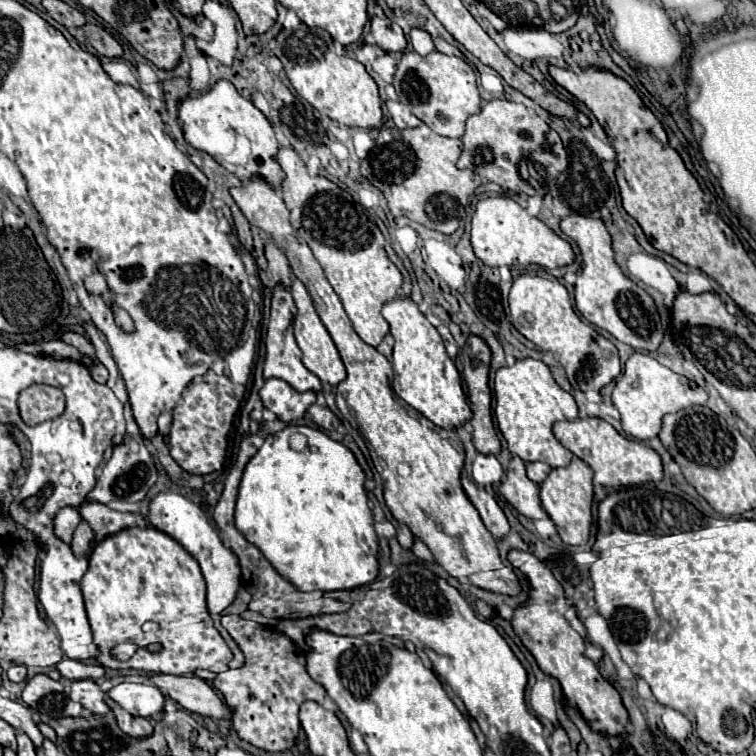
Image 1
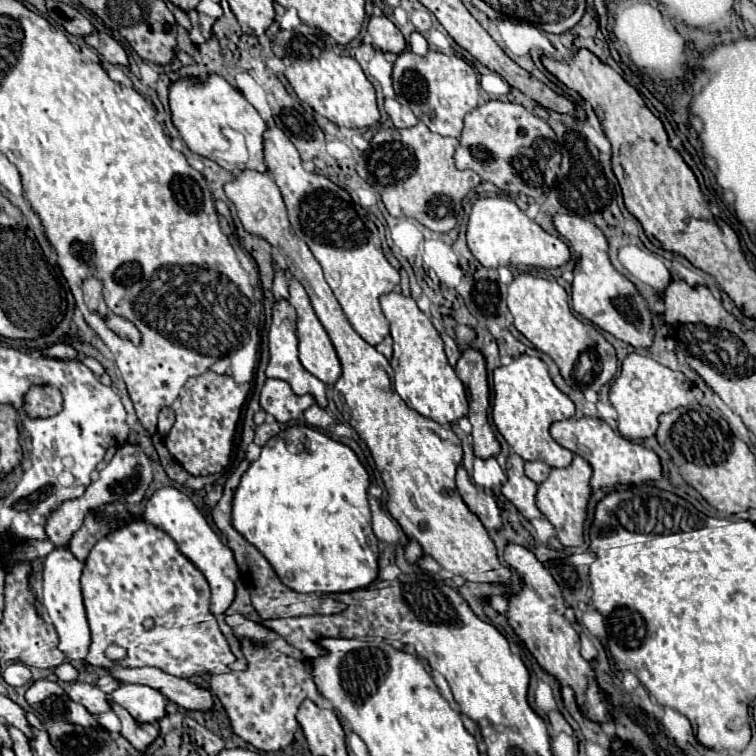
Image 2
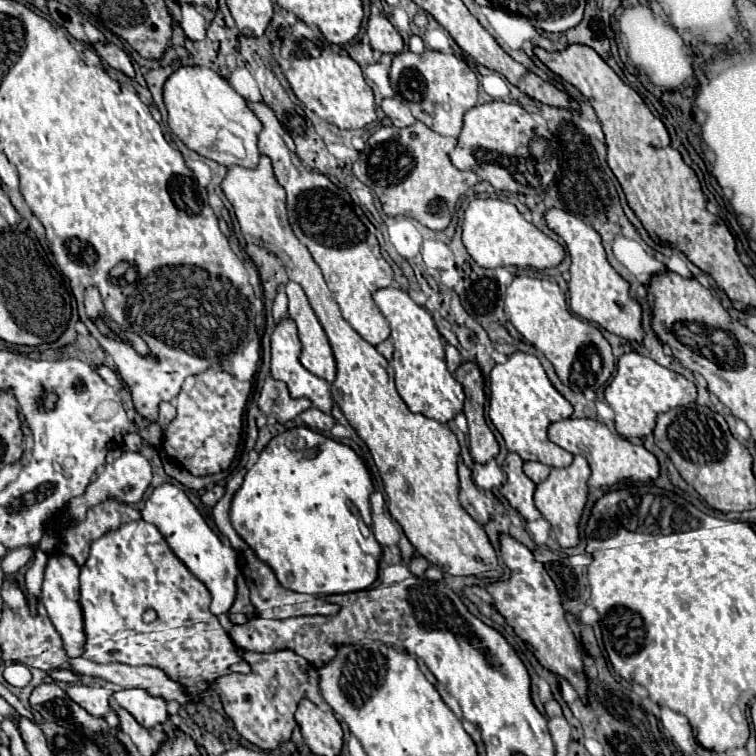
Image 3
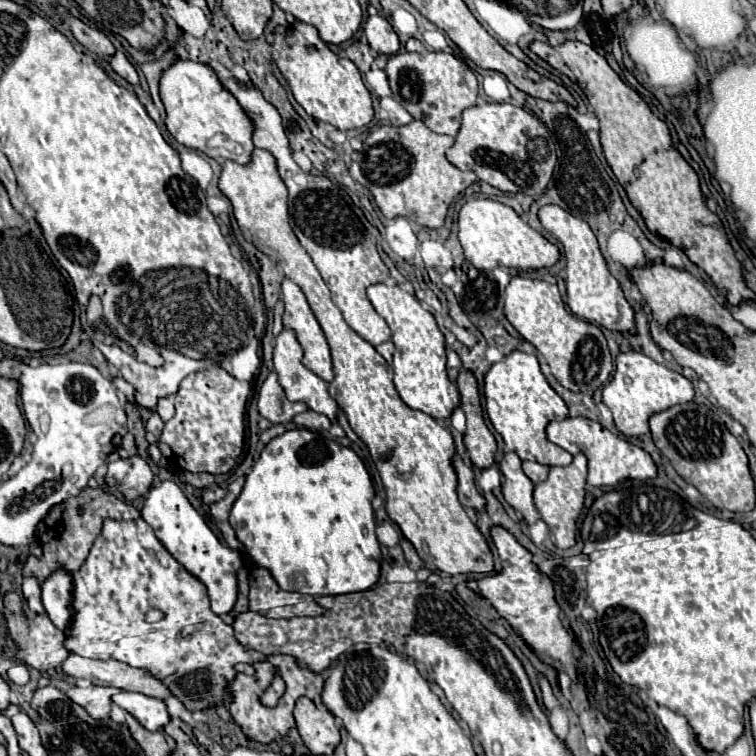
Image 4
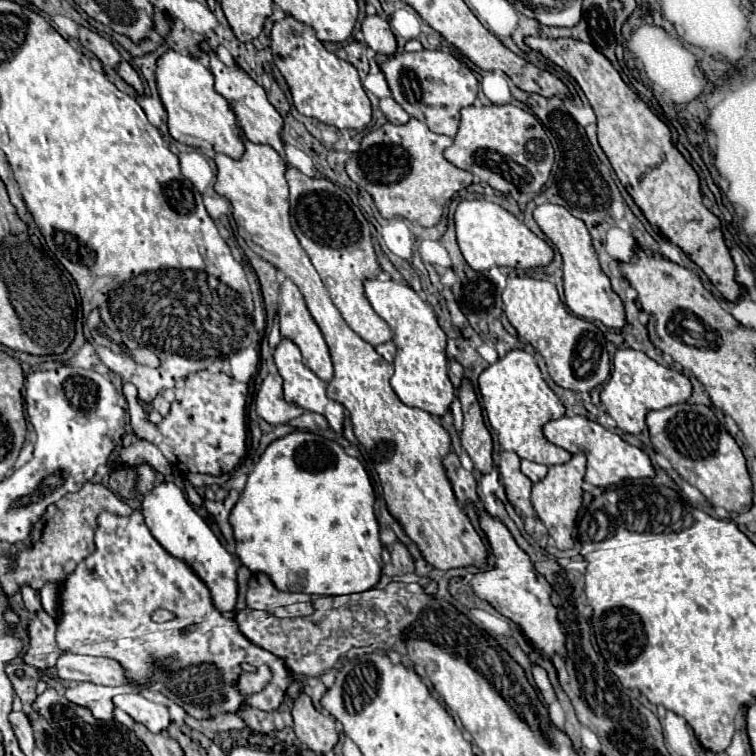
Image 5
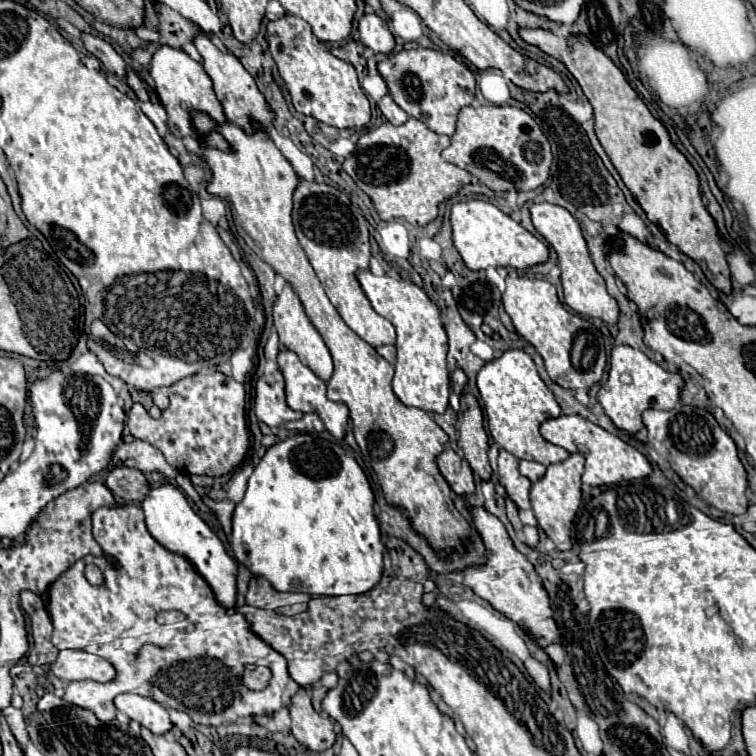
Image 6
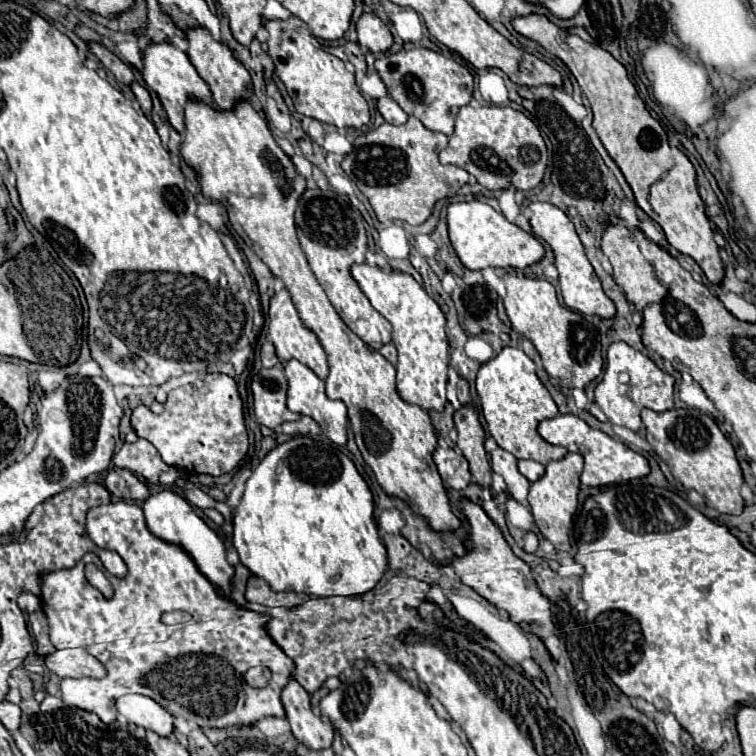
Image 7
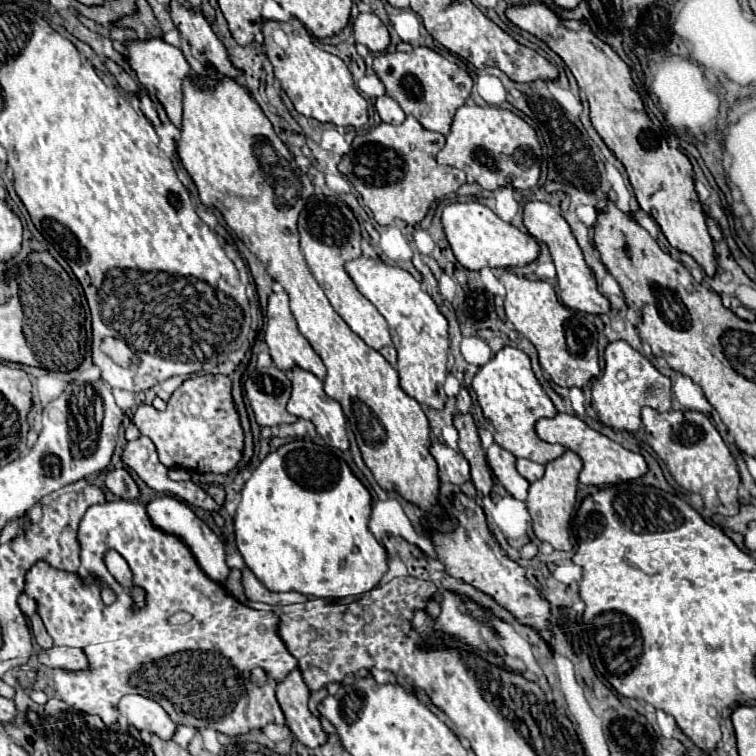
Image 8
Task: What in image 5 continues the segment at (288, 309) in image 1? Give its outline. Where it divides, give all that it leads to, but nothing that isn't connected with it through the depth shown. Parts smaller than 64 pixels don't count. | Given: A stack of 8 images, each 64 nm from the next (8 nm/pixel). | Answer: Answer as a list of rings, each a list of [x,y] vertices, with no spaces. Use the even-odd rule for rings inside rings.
[[[282,338],[280,346],[274,350],[274,362],[276,362],[276,368],[278,368],[280,376],[282,376],[282,380],[284,380],[284,398],[286,398],[286,402],[288,404],[296,404],[296,406],[300,406],[304,410],[322,414],[328,420],[330,428],[334,432],[342,434],[342,426],[344,426],[344,406],[338,404],[338,402],[334,402],[334,400],[330,400],[326,396],[326,382],[320,380],[308,366],[302,364],[302,354],[300,354],[298,346],[294,346],[290,340]]]

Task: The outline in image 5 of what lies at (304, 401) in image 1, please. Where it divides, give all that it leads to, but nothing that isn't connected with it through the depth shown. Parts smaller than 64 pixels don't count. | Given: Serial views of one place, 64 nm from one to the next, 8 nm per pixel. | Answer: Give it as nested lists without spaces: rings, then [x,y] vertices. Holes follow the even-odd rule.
[[[272,372],[264,378],[258,396],[256,396],[256,412],[260,418],[264,418],[270,426],[286,424],[292,418],[298,418],[304,410],[300,406],[290,406],[282,396],[282,384],[280,374]]]

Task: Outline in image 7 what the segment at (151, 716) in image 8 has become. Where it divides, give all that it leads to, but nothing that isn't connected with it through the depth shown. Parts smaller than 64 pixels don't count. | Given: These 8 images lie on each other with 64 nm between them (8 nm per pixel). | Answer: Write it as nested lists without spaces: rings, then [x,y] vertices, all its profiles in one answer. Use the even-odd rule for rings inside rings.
[[[126,694],[116,702],[118,712],[128,718],[128,722],[152,730],[160,736],[170,736],[174,730],[174,718],[152,698],[142,694]]]

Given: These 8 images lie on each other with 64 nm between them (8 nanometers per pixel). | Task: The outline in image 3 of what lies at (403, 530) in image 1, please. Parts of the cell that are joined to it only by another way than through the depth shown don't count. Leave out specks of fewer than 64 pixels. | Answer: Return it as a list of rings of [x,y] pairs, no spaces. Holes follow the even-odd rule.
[[[417,553],[416,556],[412,558],[409,564],[411,572],[415,576],[418,576],[418,578],[422,578],[424,576],[428,566],[429,566],[428,561]]]

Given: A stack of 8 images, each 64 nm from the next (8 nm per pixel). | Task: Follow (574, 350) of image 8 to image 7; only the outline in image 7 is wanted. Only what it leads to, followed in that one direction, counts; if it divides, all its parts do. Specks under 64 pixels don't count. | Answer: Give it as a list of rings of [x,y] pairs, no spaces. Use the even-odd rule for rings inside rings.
[[[516,274],[504,276],[506,314],[512,328],[528,338],[542,356],[544,370],[564,388],[584,388],[602,372],[600,334],[582,314],[568,310],[556,298],[556,288],[546,280],[524,278]]]

